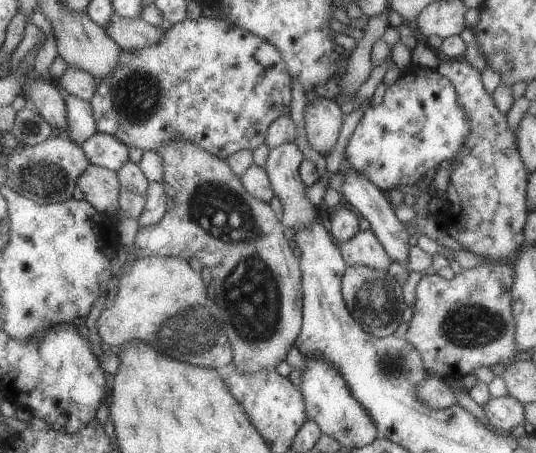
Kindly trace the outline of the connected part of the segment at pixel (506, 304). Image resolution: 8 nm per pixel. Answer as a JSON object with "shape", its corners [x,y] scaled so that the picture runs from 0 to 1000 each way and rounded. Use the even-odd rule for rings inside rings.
{"shape":[[[901,581],[884,594],[864,594],[847,616],[834,620],[815,607],[791,607],[776,638],[776,673],[754,748],[787,788],[799,823],[840,834],[843,828],[875,828],[890,810],[914,810],[948,801],[970,775],[959,759],[961,706],[953,678],[953,640],[961,596],[951,581]]]}

